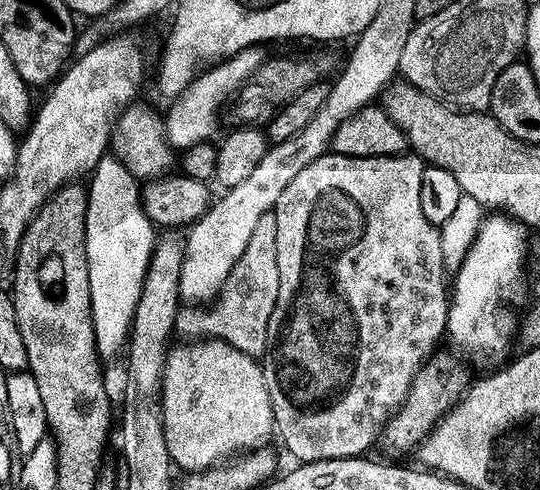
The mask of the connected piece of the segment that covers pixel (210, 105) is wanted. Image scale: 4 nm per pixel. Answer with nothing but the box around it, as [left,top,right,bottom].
[166,45,264,149]

